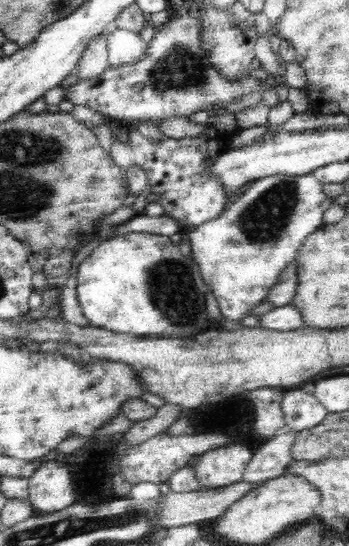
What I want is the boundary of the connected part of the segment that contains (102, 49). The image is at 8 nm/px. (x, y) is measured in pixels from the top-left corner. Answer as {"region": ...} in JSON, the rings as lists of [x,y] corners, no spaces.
{"region":[[[110,23],[98,37],[92,38],[81,54],[77,65],[79,80],[92,79],[99,76],[108,67],[107,39],[118,27]]]}

